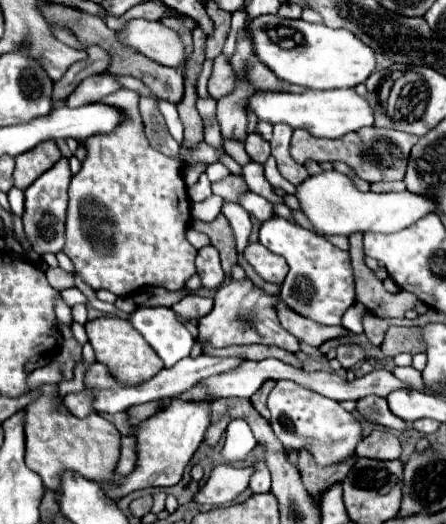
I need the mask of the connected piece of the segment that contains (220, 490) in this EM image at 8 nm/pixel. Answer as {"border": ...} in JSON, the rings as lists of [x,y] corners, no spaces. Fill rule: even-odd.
{"border":[[[219,465],[213,469],[205,487],[195,495],[195,501],[215,507],[233,503],[249,487],[251,475],[253,475],[253,467],[239,469],[231,465]]]}

